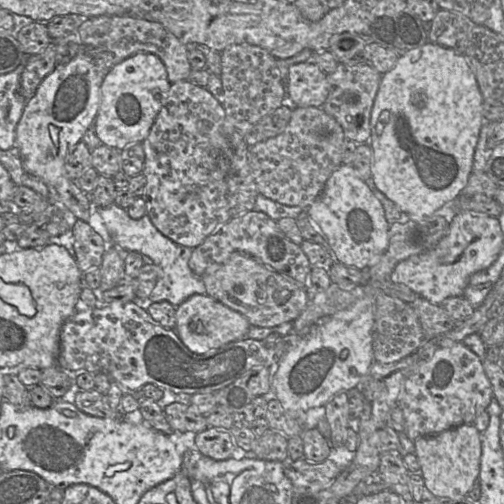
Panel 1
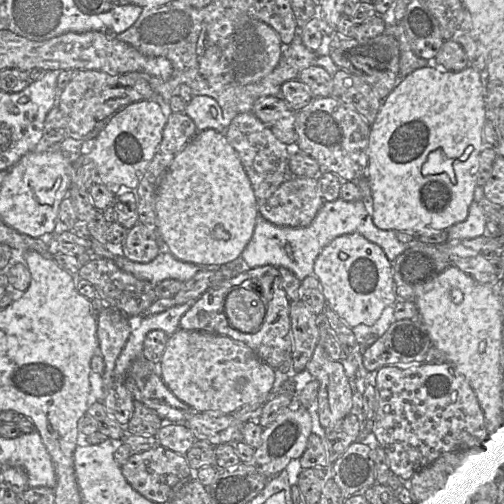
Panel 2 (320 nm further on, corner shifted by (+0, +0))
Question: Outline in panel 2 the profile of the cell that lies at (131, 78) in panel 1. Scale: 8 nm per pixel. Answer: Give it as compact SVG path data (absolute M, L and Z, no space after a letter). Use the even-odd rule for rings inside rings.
M148 99L133 102L116 112L89 144L88 156L96 165L98 180L112 193L116 195L122 189L136 191L161 143L167 119L158 102Z

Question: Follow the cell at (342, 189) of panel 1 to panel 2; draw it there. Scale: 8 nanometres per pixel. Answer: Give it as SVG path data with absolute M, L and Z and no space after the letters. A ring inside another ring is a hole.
M359 233L341 235L332 240L314 263L326 305L349 327L374 325L383 310L397 301L392 262L378 245Z

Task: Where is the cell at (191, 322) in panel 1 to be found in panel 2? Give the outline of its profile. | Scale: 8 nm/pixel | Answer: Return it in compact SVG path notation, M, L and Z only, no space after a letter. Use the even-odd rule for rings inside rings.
M178 329L168 337L160 363L163 382L179 400L199 412L214 411L224 414L232 414L250 403L265 401L273 389L275 371L240 341L210 332L183 329Z

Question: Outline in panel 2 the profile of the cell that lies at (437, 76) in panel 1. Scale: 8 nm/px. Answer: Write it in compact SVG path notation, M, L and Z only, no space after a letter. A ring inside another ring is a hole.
M470 65L464 70L453 72L436 69L430 66L414 70L402 78L390 94L382 101L374 123L370 127L368 141L368 168L367 177L371 186L373 197L372 220L376 227L382 230L395 232L409 232L419 237L419 234L448 230L453 225L464 221L473 201L476 188L477 173L480 165L480 153L482 152L483 129L487 121L485 106L485 87L483 75Z

